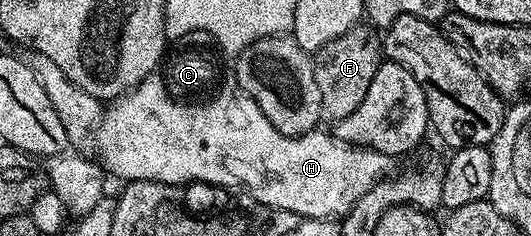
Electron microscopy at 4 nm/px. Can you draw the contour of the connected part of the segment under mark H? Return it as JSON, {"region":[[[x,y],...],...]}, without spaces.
{"region":[[[150,73],[141,83],[134,85],[127,93],[114,98],[104,108],[103,116],[99,118],[97,128],[93,133],[93,142],[99,148],[97,154],[98,160],[101,162],[104,170],[108,174],[111,173],[115,177],[120,177],[120,182],[130,183],[133,181],[156,181],[157,183],[165,183],[176,187],[187,187],[190,181],[204,181],[207,185],[236,185],[239,189],[244,189],[246,196],[252,201],[259,201],[262,205],[268,205],[271,209],[284,209],[285,211],[293,211],[301,219],[310,219],[313,217],[325,217],[328,219],[342,219],[347,216],[347,212],[355,206],[357,199],[361,199],[361,195],[365,195],[373,186],[378,185],[380,181],[388,176],[387,173],[393,165],[392,158],[378,153],[372,149],[363,149],[359,145],[351,145],[347,141],[332,135],[330,132],[319,133],[320,131],[312,131],[301,135],[300,137],[290,137],[289,135],[281,135],[281,131],[277,131],[273,127],[273,123],[269,123],[269,119],[265,119],[265,115],[261,111],[261,107],[257,107],[257,103],[253,103],[253,99],[242,89],[227,88],[227,93],[223,93],[223,97],[219,97],[219,101],[215,101],[215,105],[211,105],[211,109],[179,109],[179,105],[171,105],[171,101],[167,101],[167,93],[163,93],[163,85],[159,85],[156,77]]]}

